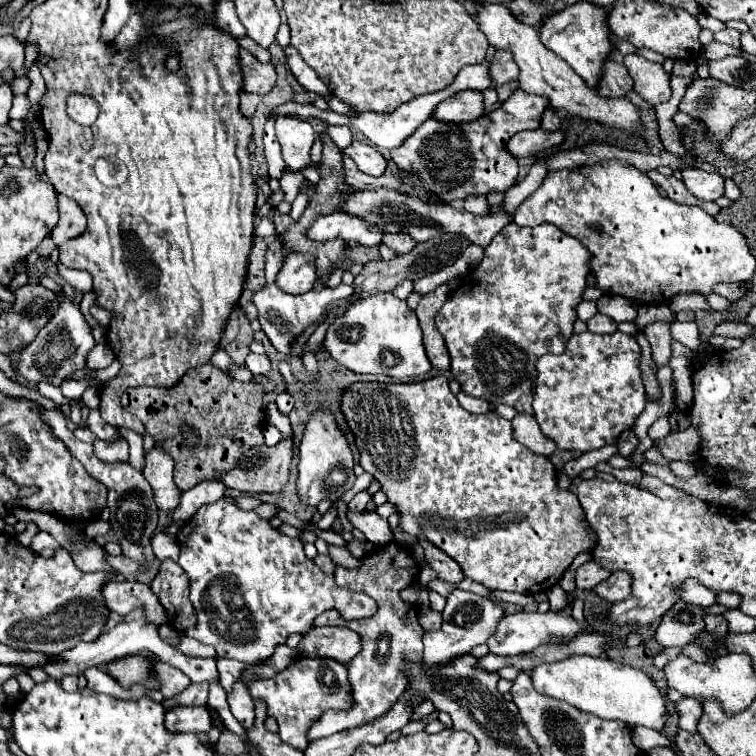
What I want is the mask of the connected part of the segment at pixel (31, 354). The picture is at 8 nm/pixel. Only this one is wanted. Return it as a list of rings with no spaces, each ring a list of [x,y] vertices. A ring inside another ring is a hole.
[[[57,292],[59,308],[49,318],[49,322],[41,328],[37,338],[19,354],[17,372],[29,382],[49,382],[59,386],[67,376],[85,368],[85,356],[95,346],[91,324],[85,320],[79,304],[67,292]]]

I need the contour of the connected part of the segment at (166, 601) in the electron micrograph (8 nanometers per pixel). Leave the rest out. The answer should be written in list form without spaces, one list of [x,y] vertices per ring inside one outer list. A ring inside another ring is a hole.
[[[161,562],[159,574],[151,582],[151,590],[159,596],[161,604],[167,610],[167,620],[175,630],[185,632],[195,624],[195,608],[189,600],[189,578],[177,562]]]

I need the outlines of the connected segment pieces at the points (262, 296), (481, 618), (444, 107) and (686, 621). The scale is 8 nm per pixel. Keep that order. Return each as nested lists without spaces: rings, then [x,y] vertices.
[[[267,284],[263,286],[259,292],[253,294],[253,304],[259,310],[259,322],[261,328],[265,330],[265,334],[271,338],[271,344],[285,356],[291,356],[291,348],[295,344],[295,340],[315,322],[319,322],[325,316],[327,306],[331,306],[337,300],[343,300],[347,296],[353,294],[353,286],[345,286],[339,284],[337,288],[313,288],[311,292],[293,296],[293,294],[285,294],[283,290],[279,290],[275,284]]]
[[[455,588],[447,596],[447,606],[443,610],[443,626],[439,630],[433,630],[433,632],[427,630],[423,634],[423,644],[425,644],[423,664],[425,666],[445,666],[457,660],[459,656],[469,654],[475,646],[485,644],[485,640],[497,628],[497,622],[501,620],[501,616],[503,616],[503,610],[495,600]]]
[[[461,90],[437,104],[433,120],[441,120],[441,124],[465,124],[477,120],[481,114],[483,96],[477,90]]]
[[[677,602],[659,622],[655,630],[655,640],[661,646],[685,648],[693,642],[697,632],[703,632],[703,608],[687,602]]]

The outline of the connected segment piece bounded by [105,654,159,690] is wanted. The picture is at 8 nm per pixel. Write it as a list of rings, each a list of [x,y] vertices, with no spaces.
[[[141,654],[117,658],[117,660],[109,662],[109,666],[105,666],[105,670],[111,676],[115,676],[123,684],[123,688],[129,688],[131,684],[141,684],[141,686],[151,688],[151,690],[159,688],[159,684],[149,678],[151,662]]]

